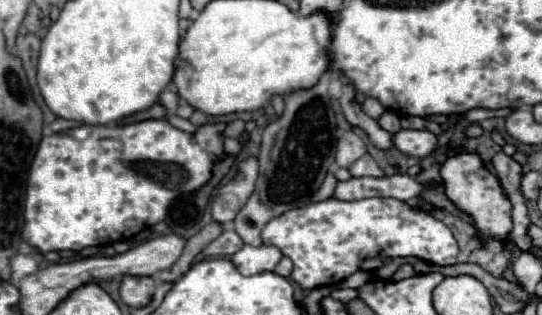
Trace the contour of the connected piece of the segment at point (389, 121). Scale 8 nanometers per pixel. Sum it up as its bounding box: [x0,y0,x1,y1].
[379,111,401,133]

